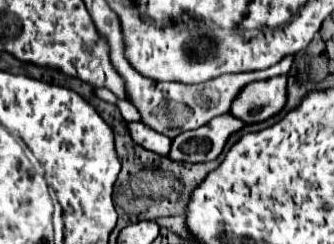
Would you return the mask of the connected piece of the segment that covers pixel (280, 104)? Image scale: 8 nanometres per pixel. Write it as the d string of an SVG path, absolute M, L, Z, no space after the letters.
M282 75L246 85L232 103L230 113L244 119L244 123L260 123L270 119L286 107L286 81L288 77Z

